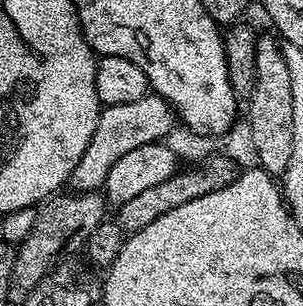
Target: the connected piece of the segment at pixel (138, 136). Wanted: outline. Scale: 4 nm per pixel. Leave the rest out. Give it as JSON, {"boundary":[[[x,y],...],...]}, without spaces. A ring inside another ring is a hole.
{"boundary":[[[153,92],[145,94],[140,100],[132,100],[132,104],[102,106],[96,120],[96,132],[92,132],[92,140],[88,140],[84,156],[80,156],[76,168],[72,168],[69,189],[80,194],[101,191],[108,180],[108,172],[112,172],[112,164],[116,164],[124,152],[132,152],[132,148],[140,148],[143,144],[160,142],[175,126],[174,109]]]}

